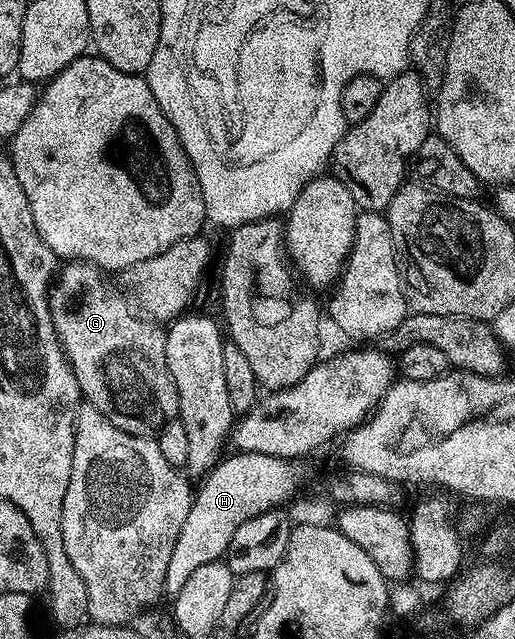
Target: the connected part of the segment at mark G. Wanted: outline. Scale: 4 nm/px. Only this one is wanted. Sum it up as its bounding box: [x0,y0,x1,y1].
[49,261,179,438]

